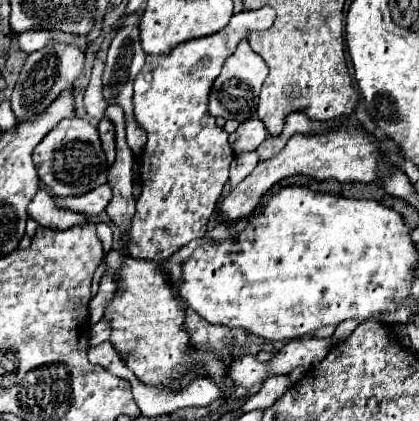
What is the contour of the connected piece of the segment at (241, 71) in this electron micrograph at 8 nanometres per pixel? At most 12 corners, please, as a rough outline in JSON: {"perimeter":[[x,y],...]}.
{"perimeter":[[245,39],[211,87],[209,113],[253,117],[265,61]]}

